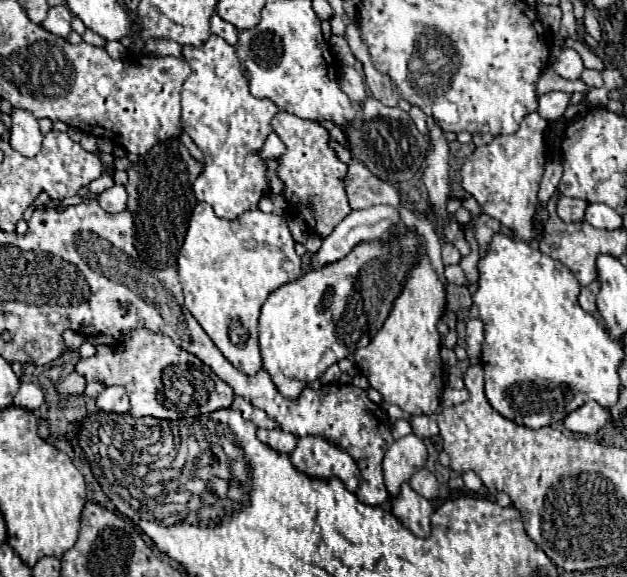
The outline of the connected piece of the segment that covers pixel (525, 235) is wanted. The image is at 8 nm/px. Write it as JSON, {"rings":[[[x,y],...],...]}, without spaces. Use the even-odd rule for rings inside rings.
{"rings":[[[537,112],[527,116],[521,128],[511,136],[497,136],[491,144],[479,146],[463,164],[463,188],[481,204],[481,210],[511,230],[511,238],[531,244],[543,238],[543,226],[549,218],[537,200],[539,182],[545,172],[543,132],[548,125]],[[533,220],[539,220],[533,226]]]}

